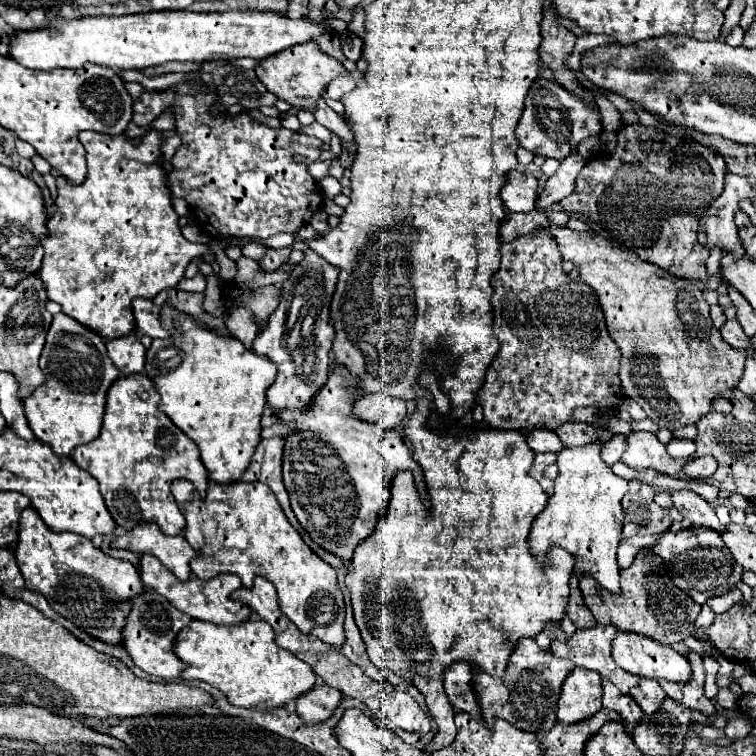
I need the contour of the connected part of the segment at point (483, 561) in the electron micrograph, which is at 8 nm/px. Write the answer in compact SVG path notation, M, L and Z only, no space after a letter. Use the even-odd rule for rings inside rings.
M424 394L422 398L416 400L416 410L408 416L408 422L404 426L404 436L408 440L408 444L412 444L412 456L416 456L416 462L422 466L424 470L424 482L426 488L424 492L430 498L430 506L426 506L422 502L422 498L418 496L418 488L414 482L414 476L410 470L402 470L396 472L394 480L392 480L392 496L388 502L388 508L382 516L382 520L378 522L376 530L364 540L360 542L360 546L356 546L354 556L348 564L348 572L346 572L346 588L352 596L352 608L354 608L354 620L360 628L360 634L364 638L368 656L372 658L372 662L378 668L386 668L386 670L394 670L396 674L406 674L406 672L424 672L426 676L438 676L442 674L452 662L456 660L464 660L470 662L482 670L486 670L488 674L502 678L504 668L508 664L508 654L512 652L512 648L516 646L516 640L520 640L522 636L530 636L534 638L548 620L562 620L562 614L566 612L566 602L568 602L569 578L574 568L574 560L572 554L562 550L559 546L551 547L546 552L546 566L536 558L536 554L532 554L530 544L528 544L528 532L532 526L532 520L544 510L546 506L546 494L540 488L540 484L528 476L532 462L534 462L534 452L530 450L530 446L526 444L526 436L522 430L494 430L494 428L474 428L472 432L460 434L460 436L446 436L440 432L434 432L428 426L428 418L432 412L432 394Z

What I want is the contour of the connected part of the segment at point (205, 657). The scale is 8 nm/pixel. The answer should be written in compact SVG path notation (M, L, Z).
M250 618L236 626L218 626L210 622L192 620L186 628L178 632L172 648L174 654L186 664L184 672L180 674L184 680L204 680L222 690L228 696L228 700L236 706L258 706L258 708L284 706L288 700L312 690L312 686L316 684L316 674L312 672L312 666L308 666L290 650L276 646L272 626L268 626L268 622L260 618Z

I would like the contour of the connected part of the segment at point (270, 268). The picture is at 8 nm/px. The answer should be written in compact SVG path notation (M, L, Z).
M286 247L284 249L268 248L265 256L258 262L266 272L274 272L274 270L277 270L282 264L289 261L288 256L291 250L291 247Z

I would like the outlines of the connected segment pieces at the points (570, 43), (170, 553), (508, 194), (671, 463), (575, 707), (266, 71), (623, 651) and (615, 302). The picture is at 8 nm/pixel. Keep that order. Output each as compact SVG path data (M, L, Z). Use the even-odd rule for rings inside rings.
M548 6L544 10L540 28L542 28L540 30L542 32L542 44L540 44L542 64L554 72L554 78L566 90L572 90L574 94L584 96L584 102L594 102L594 96L588 90L584 90L582 86L578 86L574 72L568 70L568 66L566 66L566 58L570 56L570 52L576 44L576 36L560 24L560 16L552 6Z
M156 522L134 526L124 536L114 538L112 546L126 548L136 554L152 554L180 580L190 578L190 560L196 556L196 550L184 540L184 536L162 534Z
M518 170L508 172L506 184L502 188L504 206L510 212L532 212L536 204L538 180L532 174L522 174Z
M632 432L628 436L628 450L622 456L622 462L640 470L640 468L656 468L674 478L688 480L683 472L686 460L668 456L664 444L652 432Z
M576 666L562 684L556 712L558 720L564 724L572 724L596 714L602 708L600 682L602 682L600 674Z
M306 42L304 46L292 46L292 50L284 50L284 54L276 54L276 58L260 60L256 66L256 74L260 82L264 82L264 86L272 94L276 94L280 100L284 100L292 108L316 112L318 100L324 96L328 84L334 78L348 74L348 70L338 60L326 56L316 46L318 46L316 42Z
M618 632L616 638L612 640L612 656L616 658L616 662L620 662L622 670L628 670L632 674L638 676L648 676L654 680L672 680L672 682L686 682L692 674L690 670L690 662L686 656L682 656L680 652L676 652L674 648L660 644L652 638L646 638L642 634L636 632Z
M550 226L550 228L538 228L540 232L550 232L558 244L558 250L564 260L570 260L580 270L580 280L598 296L598 302L604 312L606 328L610 338L616 342L616 346L622 352L620 360L620 384L626 396L634 398L650 420L654 420L660 428L678 430L686 424L698 422L704 414L712 410L710 402L716 394L722 394L730 398L730 390L738 386L738 380L744 374L744 362L746 352L736 350L724 338L720 338L718 328L712 326L708 316L708 304L702 296L702 292L694 286L694 282L672 276L670 272L640 260L636 254L630 254L626 250L620 250L616 246L610 246L610 242L592 232L576 232L566 226Z

